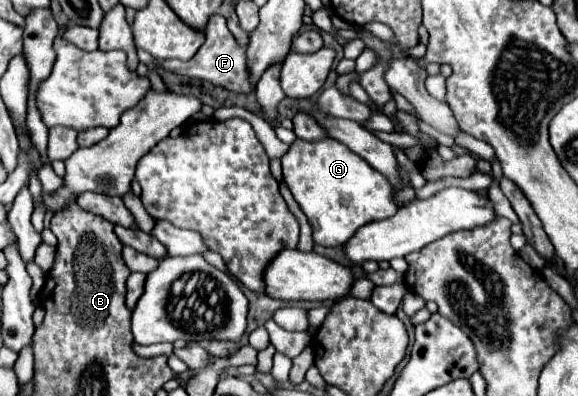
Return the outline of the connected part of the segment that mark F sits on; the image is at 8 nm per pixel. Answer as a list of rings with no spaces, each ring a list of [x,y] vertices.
[[[213,16],[213,20],[209,20],[207,24],[209,30],[205,30],[205,44],[197,50],[197,54],[187,60],[163,60],[163,62],[155,62],[157,66],[161,66],[167,72],[179,74],[179,76],[187,76],[193,80],[205,80],[211,82],[213,86],[221,86],[225,90],[231,92],[239,92],[239,94],[249,94],[255,90],[255,86],[251,84],[251,76],[249,76],[249,68],[247,68],[247,56],[245,56],[245,48],[237,46],[233,34],[227,28],[227,22],[223,16]]]

